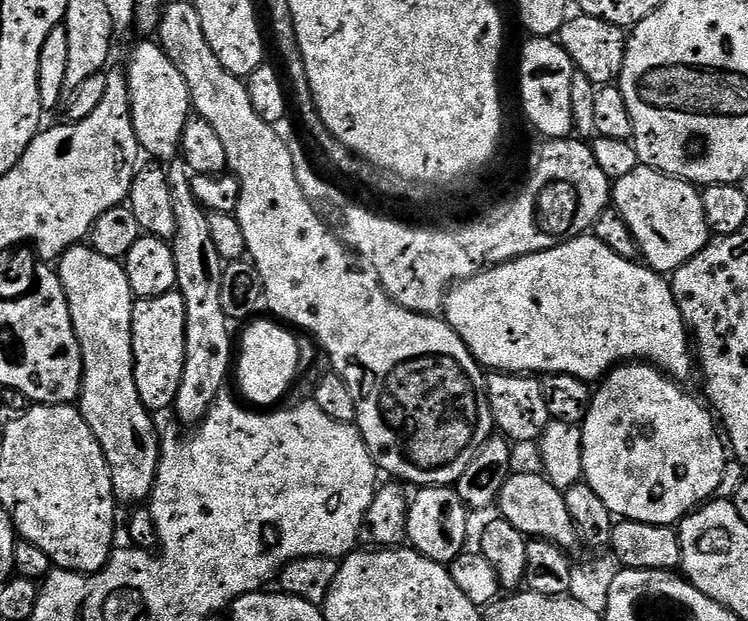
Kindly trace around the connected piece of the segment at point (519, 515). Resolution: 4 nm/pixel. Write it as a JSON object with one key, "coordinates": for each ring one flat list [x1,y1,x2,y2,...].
{"coordinates":[[512,473,506,486,502,486,500,491,499,515,524,536,534,540,545,540,558,545,559,548,572,550,572,547,578,544,578,531,574,518,567,509,564,495,565,493,555,488,552,481,543,474]]}

